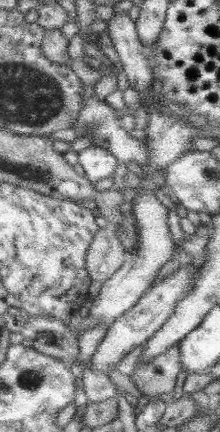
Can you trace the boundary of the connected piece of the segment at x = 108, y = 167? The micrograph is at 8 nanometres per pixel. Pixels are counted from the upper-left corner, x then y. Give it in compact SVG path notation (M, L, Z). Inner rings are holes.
M93 145L78 152L78 161L91 182L111 178L120 165L109 150Z

